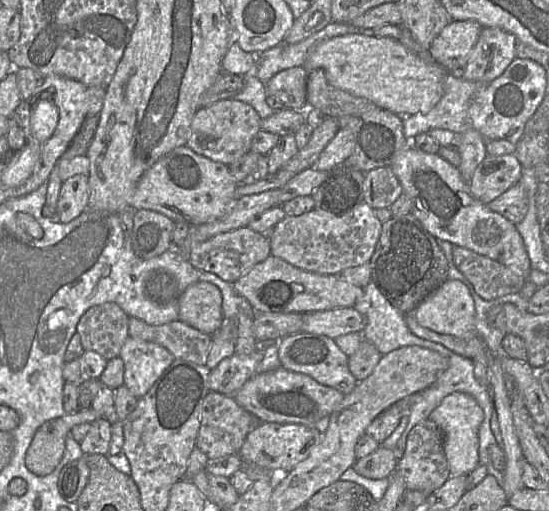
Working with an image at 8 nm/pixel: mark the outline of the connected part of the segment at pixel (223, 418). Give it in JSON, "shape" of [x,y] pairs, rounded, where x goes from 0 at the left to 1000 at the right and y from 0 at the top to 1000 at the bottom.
{"shape":[[[383,765],[370,783],[355,875],[379,898],[434,888],[452,847],[463,840],[464,820],[470,818],[441,798],[424,775]]]}

